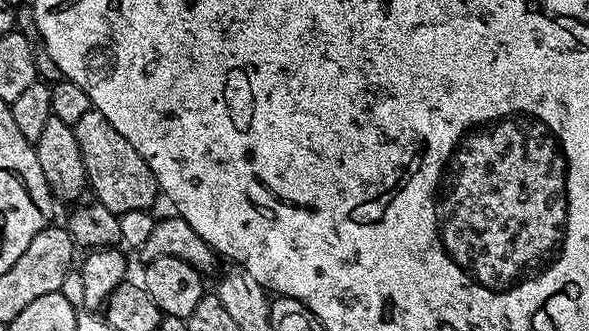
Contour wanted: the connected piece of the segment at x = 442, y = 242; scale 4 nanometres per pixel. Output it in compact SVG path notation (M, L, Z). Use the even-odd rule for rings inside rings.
M508 107L508 111L504 111L504 121L501 121L496 115L492 115L492 123L487 123L484 119L476 119L476 125L468 123L468 127L464 127L464 131L460 131L460 135L456 135L456 143L452 143L452 147L448 147L448 155L444 155L444 163L440 163L440 175L436 175L436 183L432 183L432 231L436 231L436 247L440 247L440 255L444 255L444 259L448 259L448 263L452 263L452 267L456 267L456 271L460 271L460 275L464 275L464 279L468 279L468 283L472 283L472 287L480 287L480 291L488 291L488 295L508 295L508 291L516 291L516 287L524 287L526 273L540 271L544 275L548 275L548 271L552 271L552 267L556 267L556 263L560 263L560 255L564 255L564 234L568 232L568 219L572 219L572 191L568 191L568 175L572 175L572 155L568 155L568 151L564 151L564 139L560 139L560 135L556 135L556 127L552 127L552 123L548 123L548 119L544 119L544 115L536 118L536 111L532 111L527 116L532 121L516 121L520 123L508 121L513 117L520 117L520 107Z

